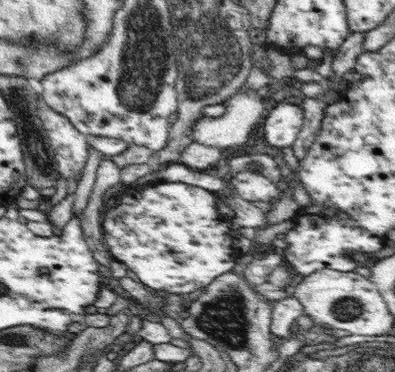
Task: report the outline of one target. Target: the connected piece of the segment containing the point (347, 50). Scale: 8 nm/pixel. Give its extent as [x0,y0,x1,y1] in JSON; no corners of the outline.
[326,33,365,83]

